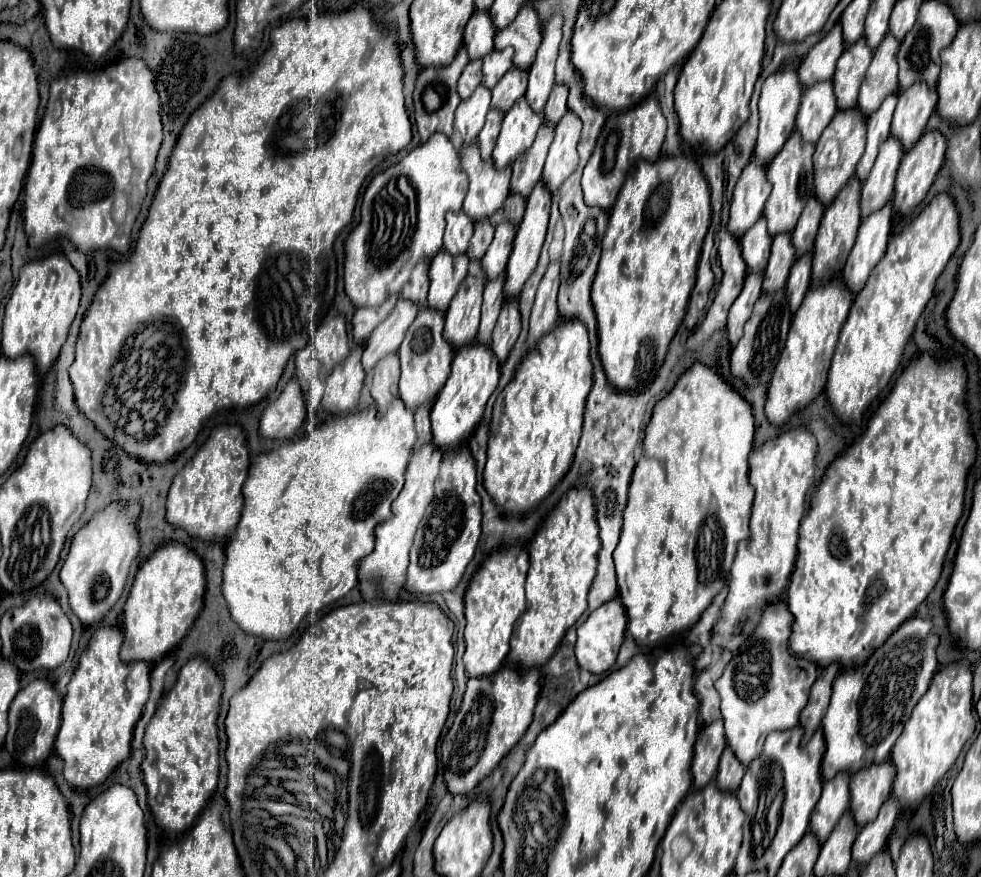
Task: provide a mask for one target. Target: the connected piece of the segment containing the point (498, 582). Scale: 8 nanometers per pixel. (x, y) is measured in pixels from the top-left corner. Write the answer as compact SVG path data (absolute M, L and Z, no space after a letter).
M509 547L493 551L473 575L465 593L465 667L469 677L489 677L497 673L509 653L509 637L515 621L525 611L525 577L529 555L525 549Z

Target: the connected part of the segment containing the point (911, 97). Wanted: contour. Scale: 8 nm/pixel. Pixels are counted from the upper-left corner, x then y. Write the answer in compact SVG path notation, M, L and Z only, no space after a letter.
M925 81L913 85L905 93L899 93L899 103L891 123L891 135L901 143L903 151L909 151L925 133L925 125L935 111L937 93L929 89Z

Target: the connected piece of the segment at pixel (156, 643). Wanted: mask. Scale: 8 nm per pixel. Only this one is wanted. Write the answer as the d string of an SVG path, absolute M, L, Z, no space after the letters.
M169 543L157 549L137 571L131 593L123 609L123 651L125 663L147 661L157 663L173 651L191 629L203 607L205 593L205 567L183 543Z

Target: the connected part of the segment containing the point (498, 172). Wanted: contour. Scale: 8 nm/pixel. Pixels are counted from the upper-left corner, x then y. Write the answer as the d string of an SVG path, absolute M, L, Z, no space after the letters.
M477 143L461 145L459 153L461 165L469 175L469 191L463 211L475 221L489 219L509 197L511 169L497 169L493 161L483 161Z

